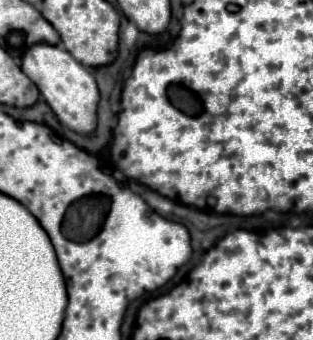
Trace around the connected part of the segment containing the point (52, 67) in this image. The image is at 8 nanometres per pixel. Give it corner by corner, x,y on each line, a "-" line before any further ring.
37,43
23,55
23,73
37,85
47,105
53,109
57,119
75,133
91,135
97,127
97,105
99,105
99,87
93,73
83,67
77,59
69,55
63,47
49,47
47,43

